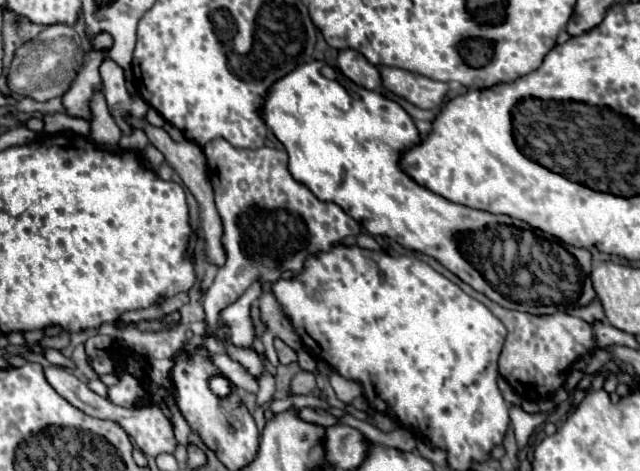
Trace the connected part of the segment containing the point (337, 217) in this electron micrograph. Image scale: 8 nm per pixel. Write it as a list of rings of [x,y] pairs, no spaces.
[[[215,139],[203,147],[209,163],[209,177],[215,191],[215,205],[223,219],[223,245],[227,249],[227,263],[219,269],[209,287],[205,309],[205,335],[197,347],[207,353],[207,359],[219,367],[237,387],[257,393],[257,381],[247,375],[239,363],[227,357],[223,345],[217,343],[215,331],[221,323],[221,311],[233,305],[245,289],[255,281],[269,281],[281,277],[283,271],[301,271],[303,259],[309,253],[327,251],[333,243],[347,235],[359,235],[361,225],[351,219],[339,205],[319,201],[305,185],[295,181],[287,171],[287,153],[283,149],[237,149],[225,139]]]

